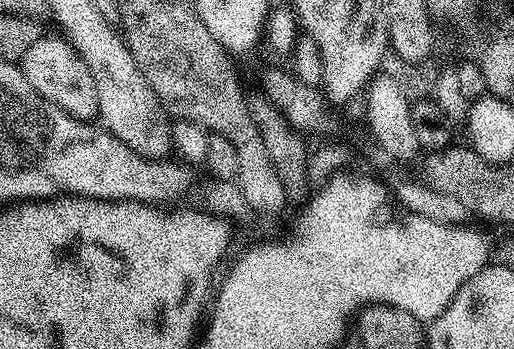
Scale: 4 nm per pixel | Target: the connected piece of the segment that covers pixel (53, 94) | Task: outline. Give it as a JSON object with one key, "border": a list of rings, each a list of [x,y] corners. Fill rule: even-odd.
{"border":[[[39,38],[37,44],[33,44],[29,52],[25,52],[21,59],[21,69],[29,84],[33,84],[33,88],[37,88],[37,92],[45,96],[45,100],[57,104],[67,114],[80,120],[91,120],[98,115],[97,88],[93,84],[93,76],[83,57],[72,48],[66,38]]]}

